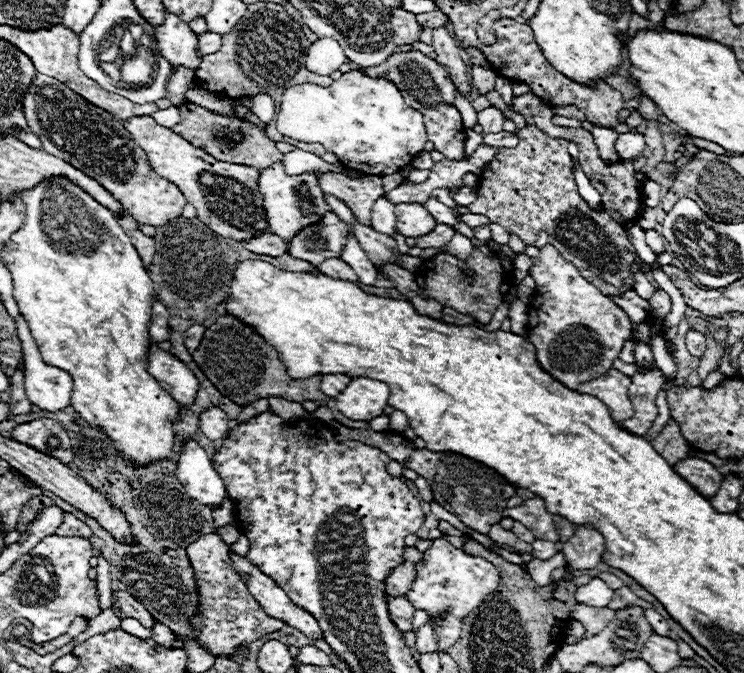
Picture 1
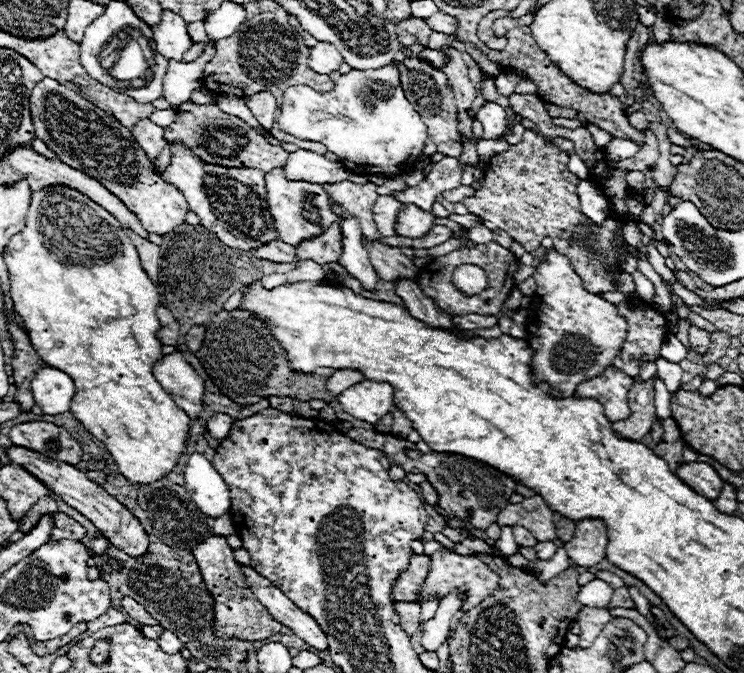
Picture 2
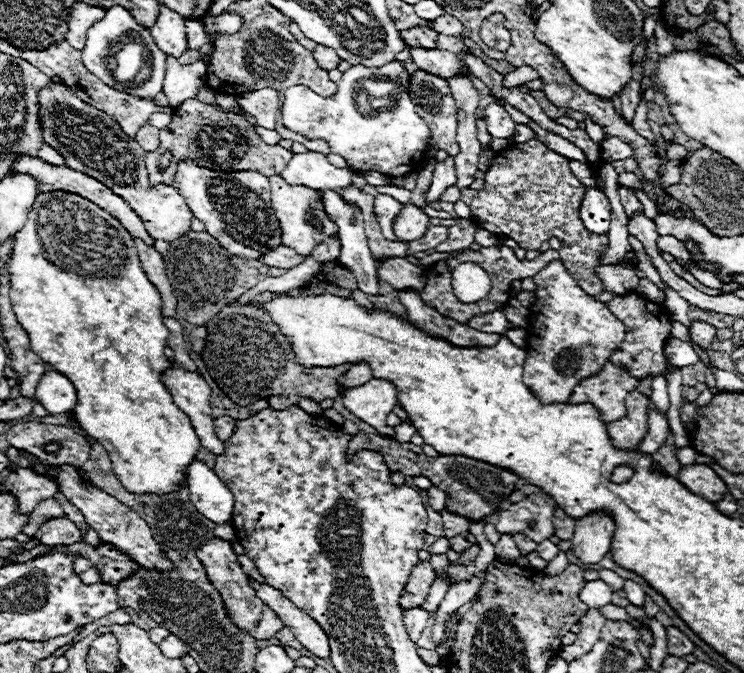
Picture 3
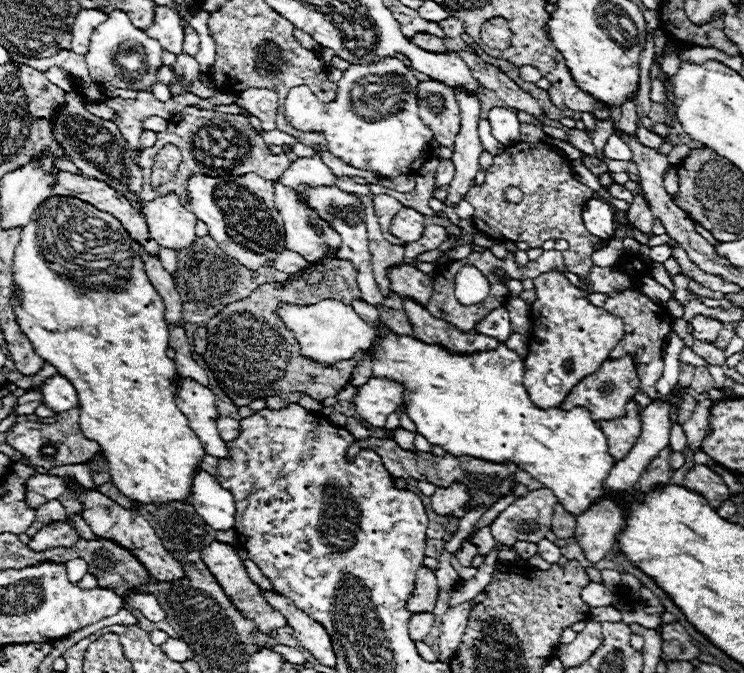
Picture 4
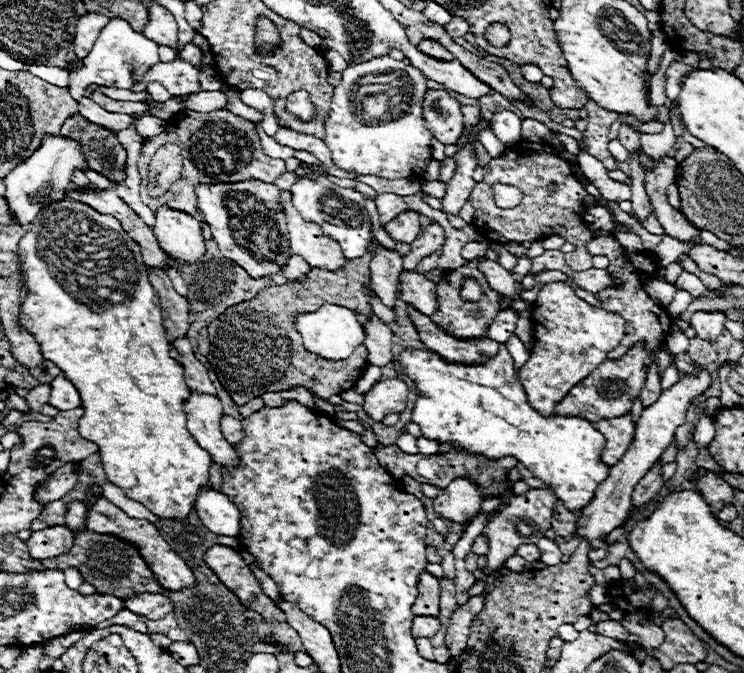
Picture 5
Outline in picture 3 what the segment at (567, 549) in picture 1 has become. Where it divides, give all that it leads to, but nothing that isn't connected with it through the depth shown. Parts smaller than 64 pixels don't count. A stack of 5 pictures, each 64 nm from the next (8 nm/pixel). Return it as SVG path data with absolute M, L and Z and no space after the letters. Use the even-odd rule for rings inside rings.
M588 514L582 520L576 520L576 530L572 536L572 552L582 564L596 564L600 562L612 542L614 534L614 520L604 514Z

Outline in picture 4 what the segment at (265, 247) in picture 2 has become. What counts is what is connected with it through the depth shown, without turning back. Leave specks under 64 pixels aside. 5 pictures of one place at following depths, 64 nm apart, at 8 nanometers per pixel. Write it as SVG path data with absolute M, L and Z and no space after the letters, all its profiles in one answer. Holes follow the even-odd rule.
M282 250L282 252L270 262L270 266L274 266L276 270L286 272L286 274L290 276L290 274L294 274L294 272L306 268L308 262L306 262L300 254L296 254L296 252L292 252L292 250Z

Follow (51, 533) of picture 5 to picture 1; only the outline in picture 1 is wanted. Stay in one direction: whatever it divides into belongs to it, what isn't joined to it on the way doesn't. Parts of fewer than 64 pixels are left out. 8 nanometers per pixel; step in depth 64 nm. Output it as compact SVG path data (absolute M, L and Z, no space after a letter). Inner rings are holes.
M64 514L64 520L62 520L62 526L56 530L56 534L70 534L70 536L84 536L84 538L90 538L92 536L92 530L90 526L86 526L82 520L78 520L76 516L72 514Z

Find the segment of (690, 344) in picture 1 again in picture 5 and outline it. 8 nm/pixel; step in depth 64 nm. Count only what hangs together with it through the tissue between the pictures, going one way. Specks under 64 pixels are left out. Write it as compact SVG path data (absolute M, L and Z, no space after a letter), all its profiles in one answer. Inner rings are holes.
M696 312L690 320L690 326L696 330L696 336L700 340L716 340L720 332L724 330L726 316L720 312Z

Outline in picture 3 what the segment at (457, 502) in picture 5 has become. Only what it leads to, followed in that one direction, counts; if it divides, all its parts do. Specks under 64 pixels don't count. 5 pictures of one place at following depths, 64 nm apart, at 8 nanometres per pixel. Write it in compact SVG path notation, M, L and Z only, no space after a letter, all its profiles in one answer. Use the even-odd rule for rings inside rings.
M432 486L432 488L428 490L428 502L430 502L430 506L432 506L436 512L440 512L440 510L444 510L446 494L444 494L442 490L438 490L436 486Z

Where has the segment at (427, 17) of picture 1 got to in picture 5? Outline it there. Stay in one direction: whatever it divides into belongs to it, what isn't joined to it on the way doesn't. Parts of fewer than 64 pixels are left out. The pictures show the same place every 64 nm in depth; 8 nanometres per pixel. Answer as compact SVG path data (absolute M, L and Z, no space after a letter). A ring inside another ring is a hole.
M454 18L454 20L448 22L444 28L448 30L448 34L450 34L452 38L458 38L458 36L464 36L464 34L468 32L468 22L466 22L464 18Z

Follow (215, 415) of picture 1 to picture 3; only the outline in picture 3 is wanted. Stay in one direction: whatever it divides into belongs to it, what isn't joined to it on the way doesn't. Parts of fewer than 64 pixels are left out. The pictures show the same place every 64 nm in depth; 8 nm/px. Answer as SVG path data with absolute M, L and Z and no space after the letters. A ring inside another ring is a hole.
M230 416L214 418L214 432L216 432L216 436L222 438L222 440L230 438L230 434L234 432L234 424L236 424L236 420L230 418Z

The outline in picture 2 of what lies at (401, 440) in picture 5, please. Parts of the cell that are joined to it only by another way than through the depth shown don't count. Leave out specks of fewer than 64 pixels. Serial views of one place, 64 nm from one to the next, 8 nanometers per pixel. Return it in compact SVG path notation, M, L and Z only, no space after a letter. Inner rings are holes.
M394 412L394 424L392 424L392 434L398 434L400 438L406 438L408 434L410 434L410 430L412 430L412 424L410 424L410 420L402 414L402 412Z

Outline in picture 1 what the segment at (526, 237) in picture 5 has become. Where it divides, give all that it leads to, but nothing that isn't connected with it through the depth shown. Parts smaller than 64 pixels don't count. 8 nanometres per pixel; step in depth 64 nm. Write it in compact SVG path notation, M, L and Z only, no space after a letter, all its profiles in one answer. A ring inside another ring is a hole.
M536 126L522 128L518 146L498 150L480 174L476 202L472 202L468 210L486 216L490 224L494 222L514 232L524 244L534 244L538 232L548 232L550 244L556 246L588 282L594 282L606 296L620 296L634 288L634 246L624 226L618 226L604 210L592 210L578 194L578 184L570 170L572 156L566 146L566 140L548 138Z

